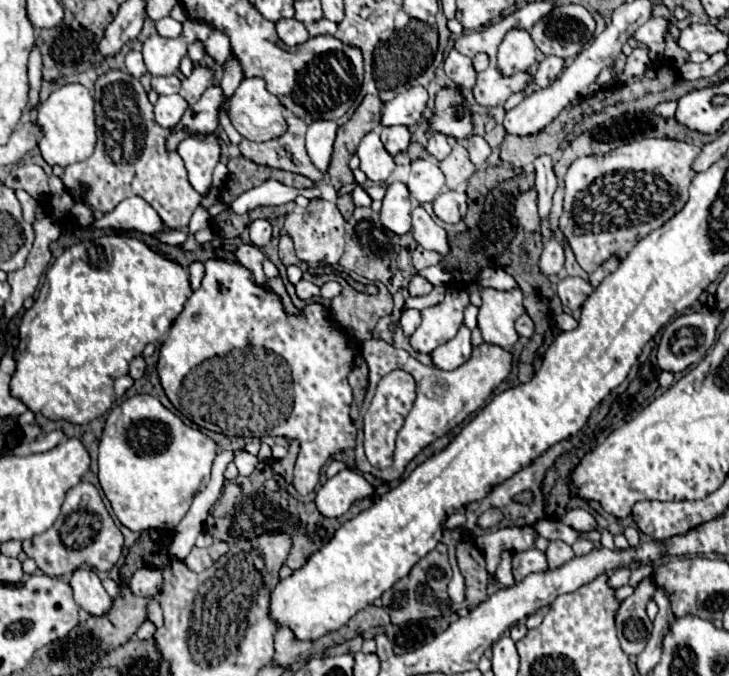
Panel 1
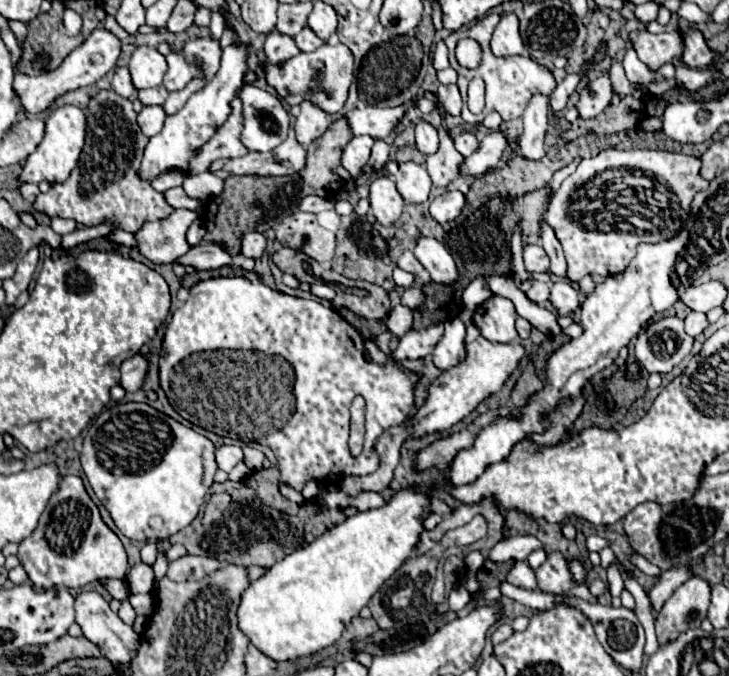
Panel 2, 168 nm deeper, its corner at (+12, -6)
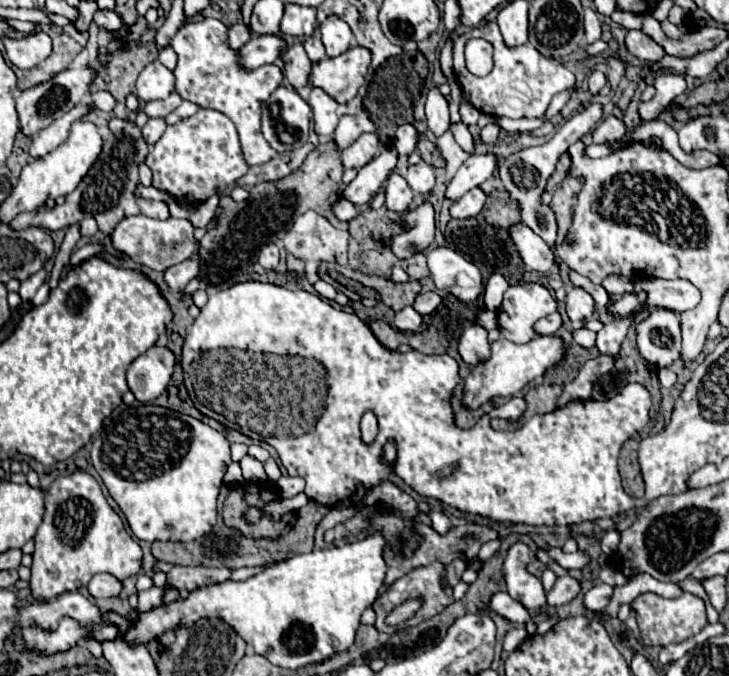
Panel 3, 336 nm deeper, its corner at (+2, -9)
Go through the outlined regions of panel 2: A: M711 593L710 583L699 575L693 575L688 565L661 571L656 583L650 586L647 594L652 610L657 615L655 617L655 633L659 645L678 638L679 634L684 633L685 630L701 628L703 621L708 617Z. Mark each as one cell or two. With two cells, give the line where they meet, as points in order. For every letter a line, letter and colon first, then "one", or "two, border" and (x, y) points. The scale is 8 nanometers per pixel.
A: two, border (693, 575), (667, 598), (657, 615)

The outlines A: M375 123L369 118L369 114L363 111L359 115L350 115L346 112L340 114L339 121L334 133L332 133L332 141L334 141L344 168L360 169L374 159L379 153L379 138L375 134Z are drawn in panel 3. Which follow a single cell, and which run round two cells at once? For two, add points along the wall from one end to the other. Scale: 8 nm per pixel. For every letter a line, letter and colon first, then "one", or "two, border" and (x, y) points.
A: two, border (374, 133), (362, 132), (340, 151)

